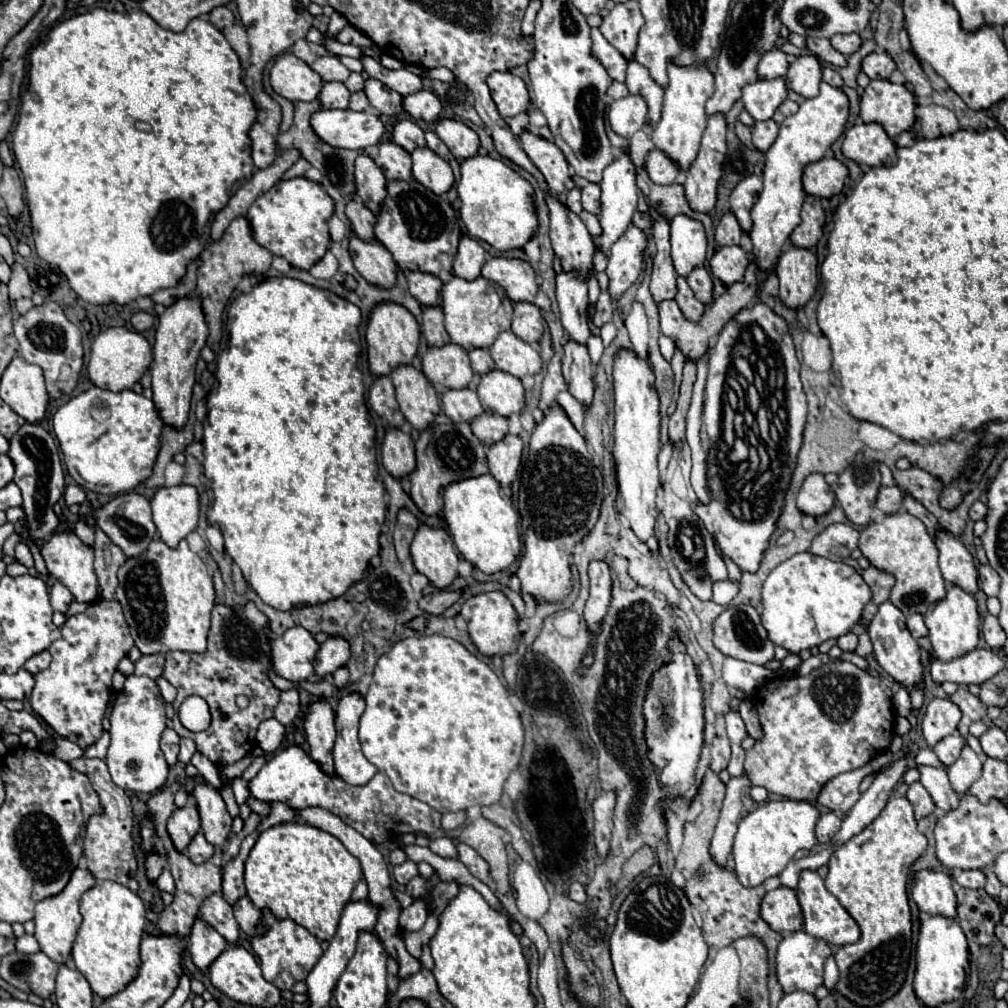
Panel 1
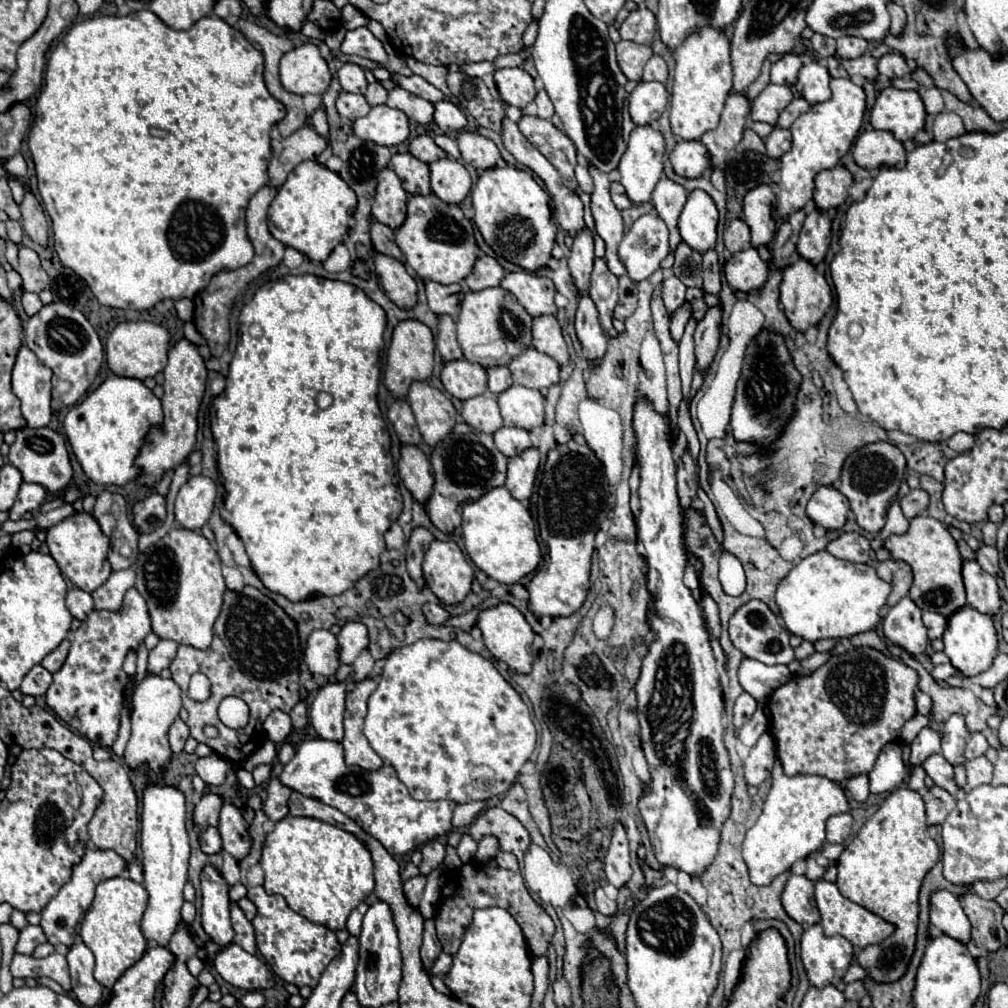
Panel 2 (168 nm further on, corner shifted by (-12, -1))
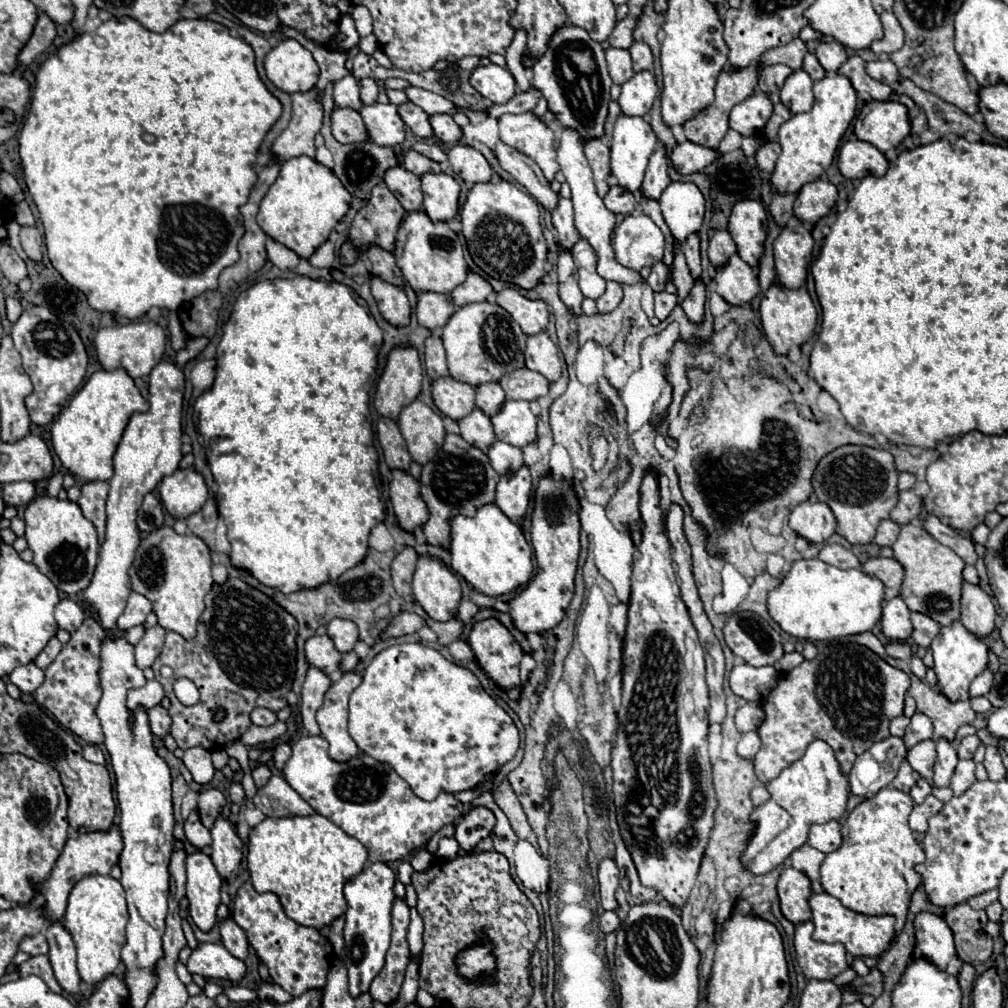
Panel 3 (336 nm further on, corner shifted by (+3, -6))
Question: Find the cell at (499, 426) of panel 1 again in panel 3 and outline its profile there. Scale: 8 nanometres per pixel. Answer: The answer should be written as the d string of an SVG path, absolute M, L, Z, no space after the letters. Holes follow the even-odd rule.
M496 440L490 448L488 448L488 460L492 464L492 468L498 474L508 474L518 470L524 462L522 462L522 450L518 446L506 444L502 440Z

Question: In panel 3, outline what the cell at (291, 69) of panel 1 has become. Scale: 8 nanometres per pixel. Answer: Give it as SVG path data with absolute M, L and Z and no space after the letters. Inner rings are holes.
M282 40L272 48L264 58L264 70L268 80L288 94L312 90L320 72L312 54L296 40Z

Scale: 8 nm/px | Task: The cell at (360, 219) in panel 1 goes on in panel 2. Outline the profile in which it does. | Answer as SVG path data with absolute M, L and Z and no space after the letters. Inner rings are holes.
M373 221L373 225L371 225L371 239L373 239L373 247L375 247L377 253L393 257L397 261L403 261L403 253L397 247L395 235L393 235L393 231L387 225Z

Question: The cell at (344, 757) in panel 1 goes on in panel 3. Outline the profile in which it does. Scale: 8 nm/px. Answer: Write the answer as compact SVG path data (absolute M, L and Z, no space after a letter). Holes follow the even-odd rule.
M356 672L344 674L330 686L324 704L316 714L322 736L330 744L328 754L336 762L348 762L360 754L356 742L348 734L348 698L360 686L360 680L362 678Z

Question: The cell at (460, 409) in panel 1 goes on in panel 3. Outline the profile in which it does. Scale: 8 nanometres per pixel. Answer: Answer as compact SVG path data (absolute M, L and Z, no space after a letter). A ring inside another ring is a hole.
M474 408L468 416L458 420L458 426L460 426L462 438L468 444L472 444L484 452L490 448L490 444L496 438L494 428L490 428L490 418L484 412L480 412L480 408Z

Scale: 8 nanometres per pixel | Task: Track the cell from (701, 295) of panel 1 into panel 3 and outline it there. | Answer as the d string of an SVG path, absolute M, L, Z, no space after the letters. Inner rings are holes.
M690 234L686 238L686 242L682 244L682 252L686 256L686 264L690 268L690 274L694 280L700 278L700 240L698 240L698 234Z

